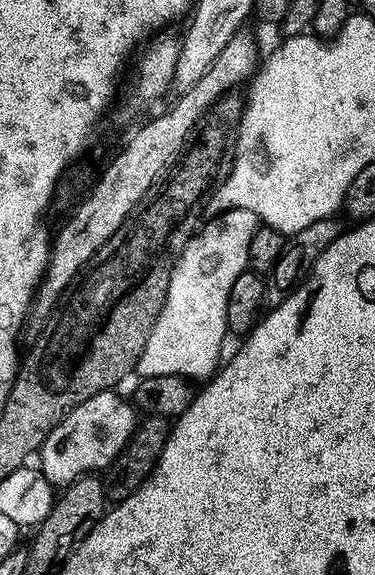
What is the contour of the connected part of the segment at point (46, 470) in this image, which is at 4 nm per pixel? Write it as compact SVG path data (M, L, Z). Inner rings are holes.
M113 389L100 391L87 401L75 405L41 442L39 468L54 488L64 489L90 473L104 472L129 444L130 437L137 430L139 415L132 402L117 393Z

